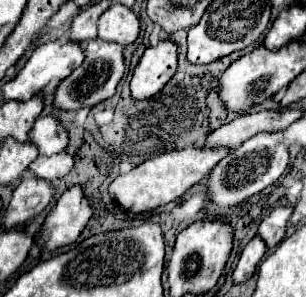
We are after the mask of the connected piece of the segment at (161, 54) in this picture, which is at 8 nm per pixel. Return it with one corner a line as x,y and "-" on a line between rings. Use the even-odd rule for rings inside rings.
171,39
147,47
131,79
131,97
149,99
173,77
177,69
179,45

